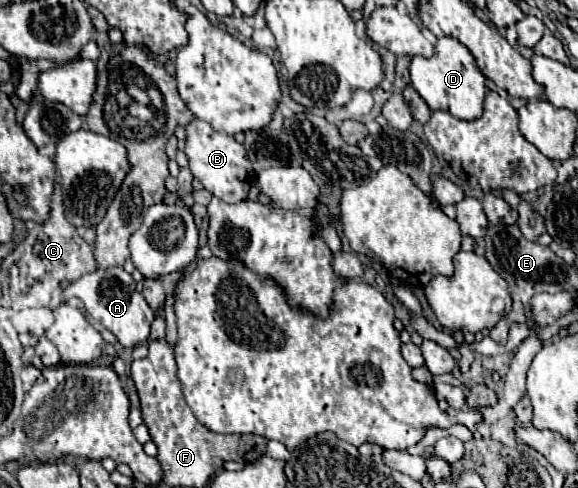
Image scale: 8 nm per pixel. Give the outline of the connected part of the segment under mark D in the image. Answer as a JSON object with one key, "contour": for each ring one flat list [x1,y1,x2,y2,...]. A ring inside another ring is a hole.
{"contour":[[443,36,435,46,431,58,413,56,411,58,411,84,421,94,431,110,445,110,459,120,477,120,483,114,483,98,487,92,485,76,477,68,473,54,455,38]]}

